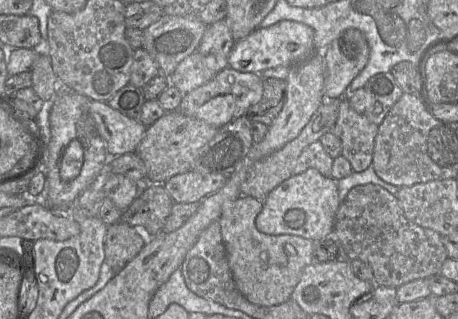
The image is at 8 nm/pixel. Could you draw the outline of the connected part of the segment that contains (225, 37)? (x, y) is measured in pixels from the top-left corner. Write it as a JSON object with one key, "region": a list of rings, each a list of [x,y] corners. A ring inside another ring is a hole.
{"region":[[[225,19],[207,27],[197,49],[203,55],[213,55],[220,69],[229,66],[228,57],[236,41]]]}

